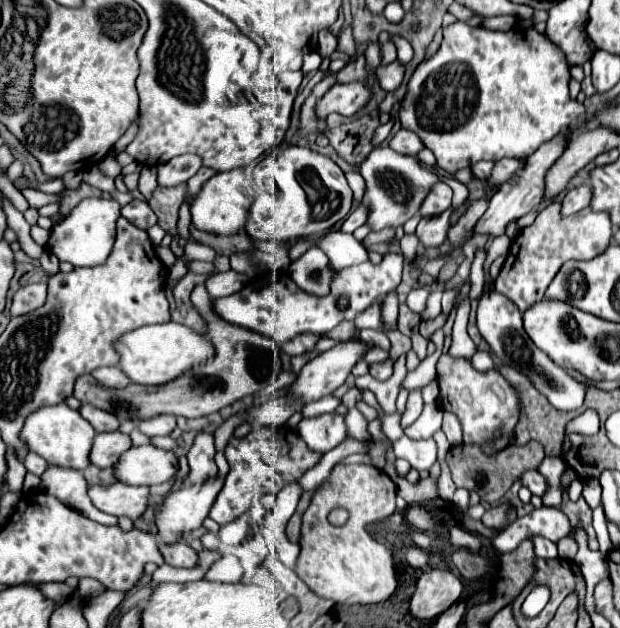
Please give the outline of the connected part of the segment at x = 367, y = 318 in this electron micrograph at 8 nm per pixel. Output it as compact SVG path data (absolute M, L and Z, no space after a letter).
M380 301L374 303L372 307L368 307L366 311L362 311L360 315L356 315L354 325L356 325L356 329L370 327L370 329L378 329L380 331L382 329L382 323L380 323Z

